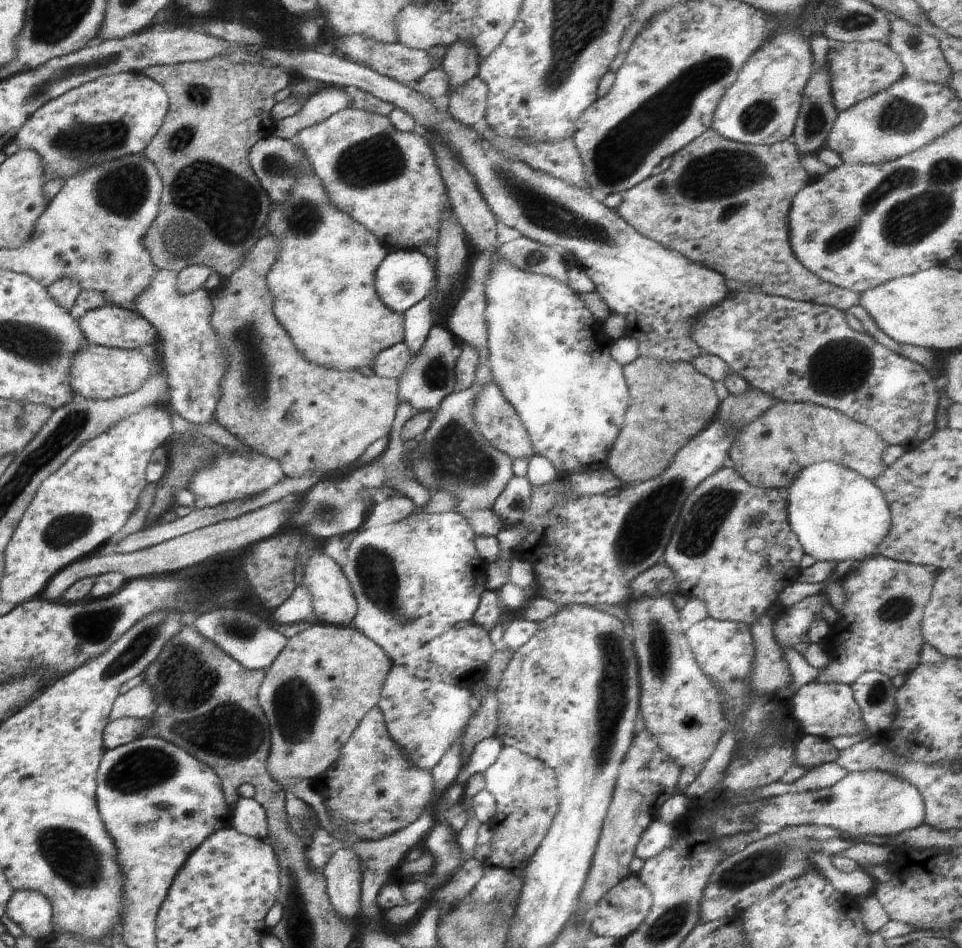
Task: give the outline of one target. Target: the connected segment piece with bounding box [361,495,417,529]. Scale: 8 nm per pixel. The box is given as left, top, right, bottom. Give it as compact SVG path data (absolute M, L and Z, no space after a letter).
M406 495L401 498L396 496L383 498L382 502L378 502L366 516L361 528L389 525L405 519L416 510L415 502L412 502Z

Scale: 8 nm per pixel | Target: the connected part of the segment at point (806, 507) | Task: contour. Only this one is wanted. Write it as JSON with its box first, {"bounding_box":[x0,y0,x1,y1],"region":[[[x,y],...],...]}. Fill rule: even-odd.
{"bounding_box":[783,461,891,563],"region":[[[822,461],[814,463],[795,477],[793,483],[783,492],[787,500],[787,515],[790,528],[802,545],[805,554],[817,561],[840,563],[846,560],[862,561],[872,557],[890,529],[891,513],[888,502],[874,482],[858,476],[839,463]]]}

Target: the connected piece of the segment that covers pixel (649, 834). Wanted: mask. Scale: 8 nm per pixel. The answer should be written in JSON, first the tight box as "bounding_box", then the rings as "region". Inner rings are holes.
{"bounding_box":[635,820,675,861],"region":[[[653,820],[638,842],[635,857],[640,861],[646,861],[671,846],[675,840],[675,828],[674,823],[660,823]]]}

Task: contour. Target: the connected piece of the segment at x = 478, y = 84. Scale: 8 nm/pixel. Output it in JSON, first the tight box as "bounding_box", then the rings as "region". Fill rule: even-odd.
{"bounding_box":[446,77,487,127],"region":[[[479,77],[470,80],[464,87],[447,94],[446,112],[457,122],[476,127],[483,123],[487,108],[487,85]]]}

